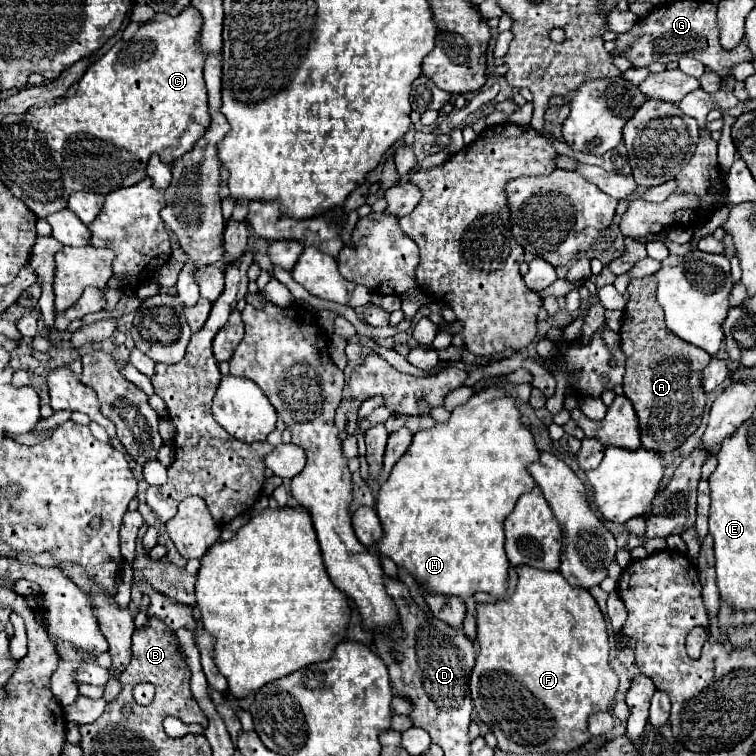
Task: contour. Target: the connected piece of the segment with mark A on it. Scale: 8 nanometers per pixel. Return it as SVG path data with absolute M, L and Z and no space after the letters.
M653 275L631 279L627 285L629 303L623 311L621 327L621 343L627 357L623 391L637 413L641 447L647 451L669 453L683 445L683 441L701 425L705 407L701 369L709 365L711 357L707 351L697 349L667 331L663 311L657 301L653 301L653 287Z

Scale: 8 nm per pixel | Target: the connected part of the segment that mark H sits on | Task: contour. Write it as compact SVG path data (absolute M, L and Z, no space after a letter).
M487 387L467 403L455 407L445 425L415 433L411 447L379 487L375 501L375 511L383 527L383 537L375 543L379 557L389 557L399 569L407 569L429 593L459 597L461 601L467 601L477 591L505 597L509 561L503 549L503 521L513 511L517 499L535 487L527 465L539 459L533 435L521 425L519 417L521 413L511 397L497 387Z

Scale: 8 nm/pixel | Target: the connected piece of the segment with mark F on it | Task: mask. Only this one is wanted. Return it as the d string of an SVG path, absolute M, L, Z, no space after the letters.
M521 565L517 575L517 589L511 597L495 603L477 603L479 653L469 677L471 699L479 719L489 725L501 751L515 755L569 753L591 739L587 729L589 717L613 709L619 677L607 659L607 623L589 591L571 587L559 571Z

